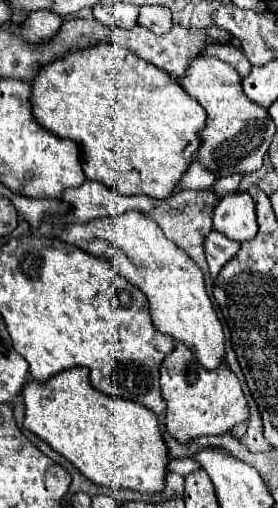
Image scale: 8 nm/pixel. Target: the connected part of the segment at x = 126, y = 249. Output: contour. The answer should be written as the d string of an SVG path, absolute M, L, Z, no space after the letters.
M124 212L118 218L98 218L86 224L52 228L50 236L86 250L92 256L110 260L128 282L144 290L148 296L156 330L184 342L206 370L216 370L224 364L224 332L206 294L204 274L180 248L172 246L172 242L164 238L160 226L156 226L156 222L146 214Z

